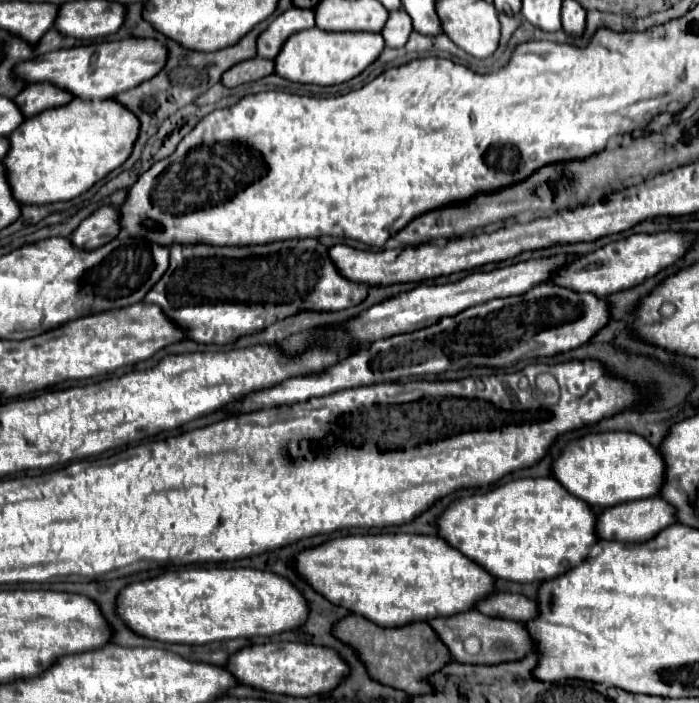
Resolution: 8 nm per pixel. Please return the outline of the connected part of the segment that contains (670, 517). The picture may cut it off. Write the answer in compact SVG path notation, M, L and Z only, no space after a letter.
M661 497L639 499L639 501L629 501L623 505L607 507L603 513L599 513L597 515L597 537L607 539L607 541L643 543L673 523L675 523L675 511Z

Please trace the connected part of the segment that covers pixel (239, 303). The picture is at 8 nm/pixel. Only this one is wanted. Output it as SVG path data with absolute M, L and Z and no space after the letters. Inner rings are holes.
M275 241L275 245L171 245L171 265L161 281L145 295L145 303L159 305L175 323L183 325L197 343L229 345L243 335L257 335L271 323L301 311L339 311L359 305L371 287L343 279L329 257L329 249L319 241Z

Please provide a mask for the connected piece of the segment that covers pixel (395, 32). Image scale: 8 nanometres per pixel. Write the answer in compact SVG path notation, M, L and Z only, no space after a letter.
M397 9L397 11L389 11L389 19L387 25L381 29L381 35L387 47L403 47L411 31L413 31L411 17L403 9Z

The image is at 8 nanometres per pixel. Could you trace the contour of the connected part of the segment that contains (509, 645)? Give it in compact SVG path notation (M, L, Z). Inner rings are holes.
M467 611L459 613L455 617L439 617L439 621L427 621L431 629L439 635L439 639L449 647L451 655L459 663L469 663L469 665L497 665L503 661L519 661L523 659L531 649L531 639L527 637L527 631L523 625L507 619L497 619L497 617L487 617L481 615L479 611ZM467 637L477 637L481 641L481 651L475 655L469 655L463 647L463 641Z

